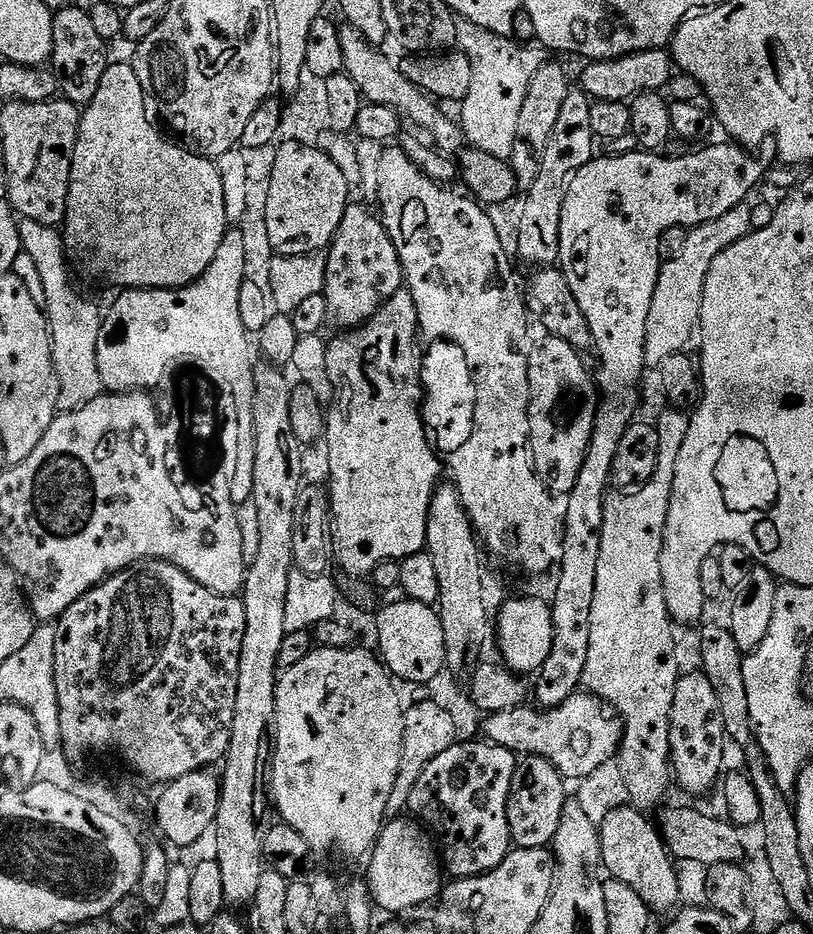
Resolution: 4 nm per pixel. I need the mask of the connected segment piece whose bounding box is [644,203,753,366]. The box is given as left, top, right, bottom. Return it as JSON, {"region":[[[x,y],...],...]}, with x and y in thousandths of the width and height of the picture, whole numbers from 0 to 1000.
{"region":[[[919,217],[903,221],[888,233],[878,233],[878,238],[861,240],[847,247],[844,255],[844,268],[834,272],[834,276],[815,279],[812,284],[809,306],[804,306],[804,323],[800,323],[800,340],[795,340],[795,375],[792,388],[797,392],[811,391],[813,385],[833,380],[846,367],[852,367],[861,349],[861,329],[866,303],[871,297],[873,285],[888,268],[908,259],[926,247],[923,240],[924,225]]]}

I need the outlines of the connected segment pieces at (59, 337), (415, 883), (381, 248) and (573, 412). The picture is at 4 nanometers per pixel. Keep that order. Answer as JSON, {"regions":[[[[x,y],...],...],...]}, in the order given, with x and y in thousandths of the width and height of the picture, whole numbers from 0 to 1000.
{"regions":[[[[26,234],[25,263],[31,275],[39,277],[44,286],[44,296],[54,303],[52,329],[59,339],[59,355],[64,359],[64,387],[69,397],[69,436],[74,441],[90,441],[105,437],[116,426],[125,423],[125,412],[121,400],[121,358],[123,357],[124,331],[118,331],[108,321],[102,321],[93,314],[89,300],[84,297],[86,279],[79,269],[79,254],[73,247],[62,242],[52,242],[52,238],[37,238]]],[[[485,876],[474,881],[453,916],[453,934],[448,936],[448,941],[453,945],[459,969],[466,975],[497,976],[526,965],[530,967],[540,960],[546,948],[546,934],[530,894],[513,879],[497,877]]],[[[438,216],[429,217],[421,229],[413,254],[401,267],[399,288],[401,298],[396,316],[401,319],[403,347],[418,351],[413,353],[432,353],[450,347],[499,304],[490,268],[474,246],[471,236],[459,224],[456,227]]],[[[674,360],[669,365],[661,370],[659,374],[653,374],[649,377],[649,408],[652,409],[652,430],[649,431],[649,451],[652,452],[652,465],[649,466],[649,473],[654,476],[654,494],[659,500],[659,505],[664,510],[664,514],[674,521],[675,527],[680,532],[694,533],[701,525],[706,525],[706,516],[711,516],[711,503],[716,503],[716,495],[721,490],[721,482],[726,478],[726,469],[731,460],[731,448],[736,440],[736,415],[728,407],[723,404],[723,394],[718,391],[720,383],[712,376],[704,373],[701,366],[694,366],[689,361]]]]}

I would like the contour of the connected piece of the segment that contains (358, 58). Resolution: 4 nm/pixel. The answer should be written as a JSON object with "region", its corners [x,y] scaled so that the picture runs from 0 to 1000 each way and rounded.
{"region":[[[427,28],[419,29],[418,44],[421,45],[421,62],[423,63],[422,76],[432,84],[443,97],[444,104],[454,111],[469,111],[480,113],[498,130],[513,133],[518,142],[528,141],[531,145],[530,153],[536,162],[547,165],[565,165],[572,162],[573,151],[571,138],[566,136],[560,127],[556,128],[545,120],[542,112],[533,104],[522,99],[509,88],[504,88],[492,78],[486,67],[481,69],[475,61],[467,57],[469,52],[461,47],[450,45],[440,32]]]}

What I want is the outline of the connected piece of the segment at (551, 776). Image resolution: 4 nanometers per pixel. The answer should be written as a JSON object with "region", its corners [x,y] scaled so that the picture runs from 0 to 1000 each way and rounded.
{"region":[[[651,809],[636,817],[625,855],[625,883],[633,907],[674,908],[678,905],[691,880],[696,860],[694,843],[694,832],[672,812]]]}

